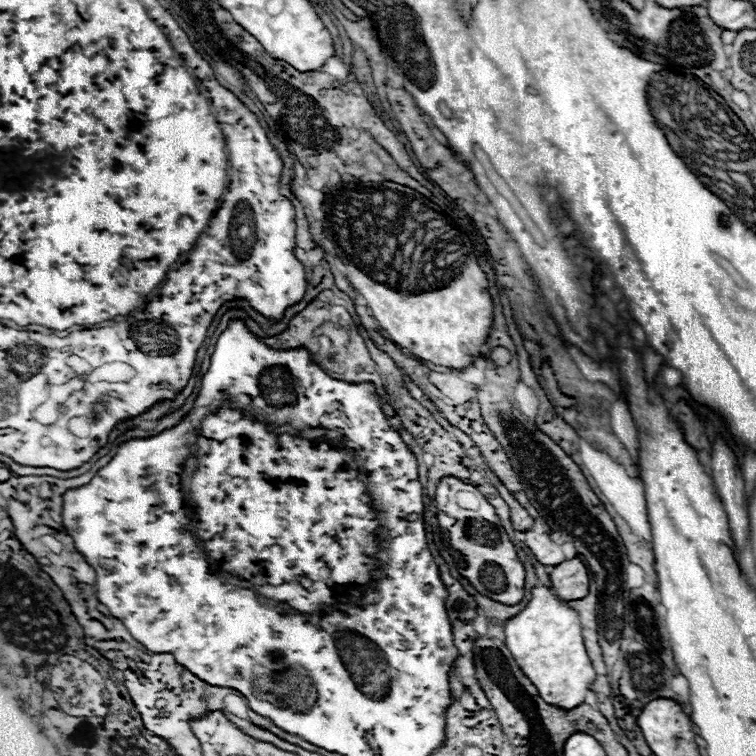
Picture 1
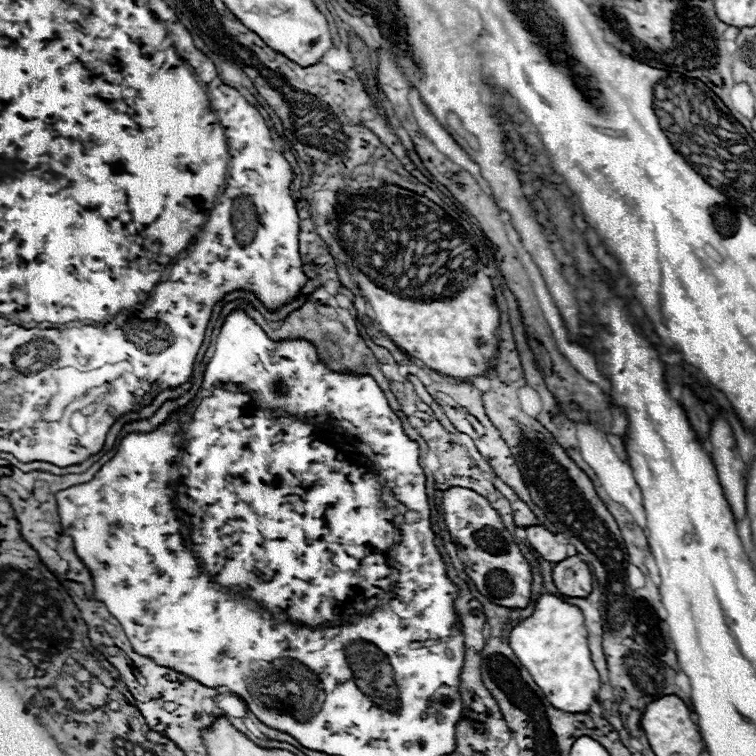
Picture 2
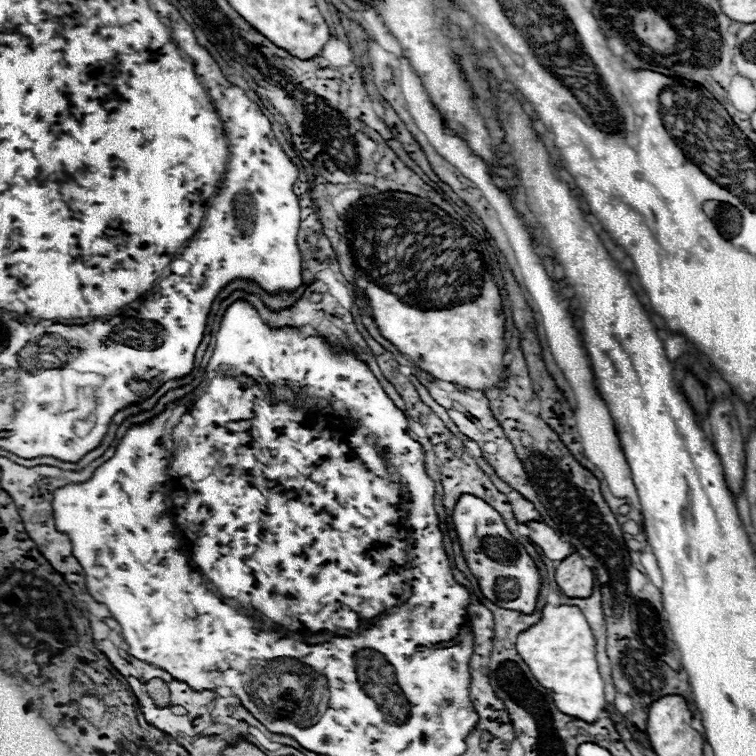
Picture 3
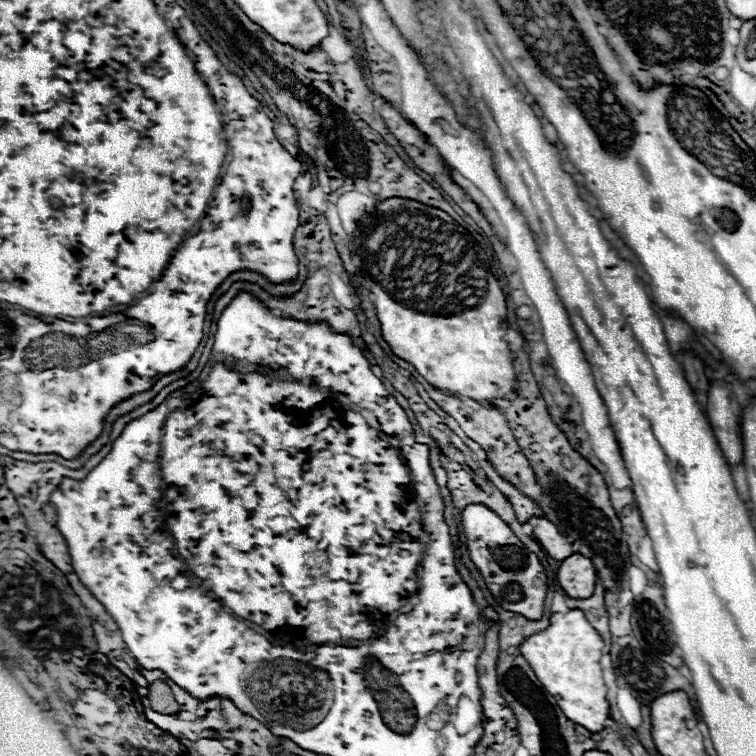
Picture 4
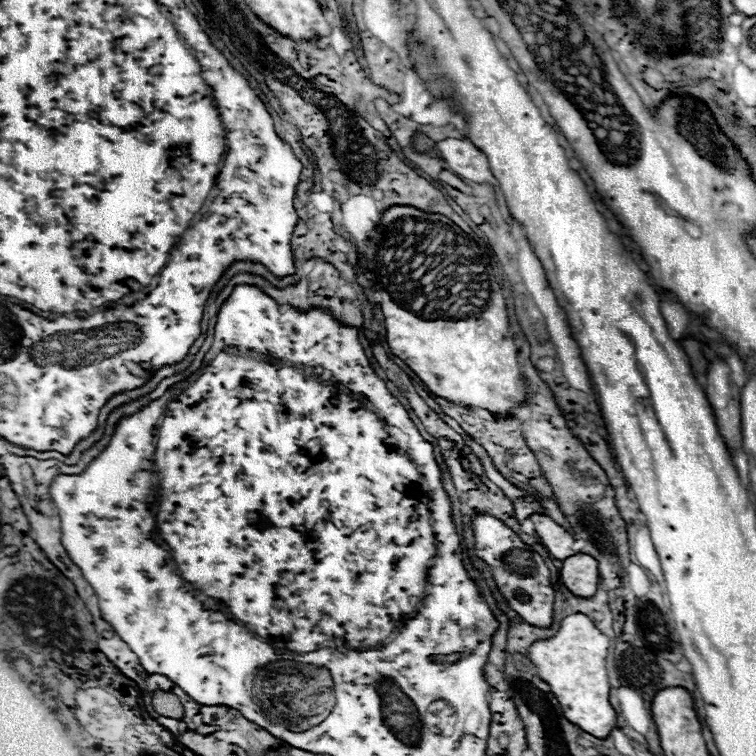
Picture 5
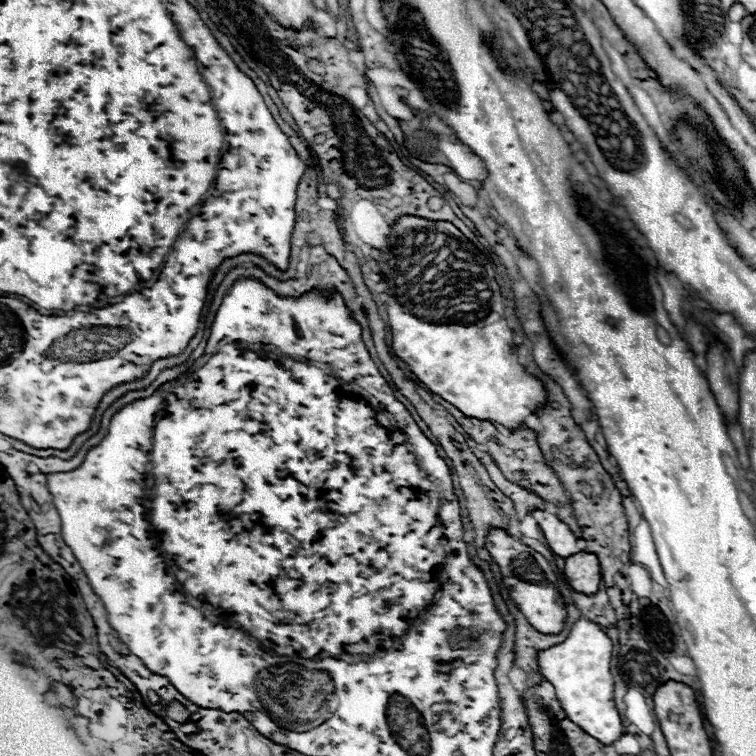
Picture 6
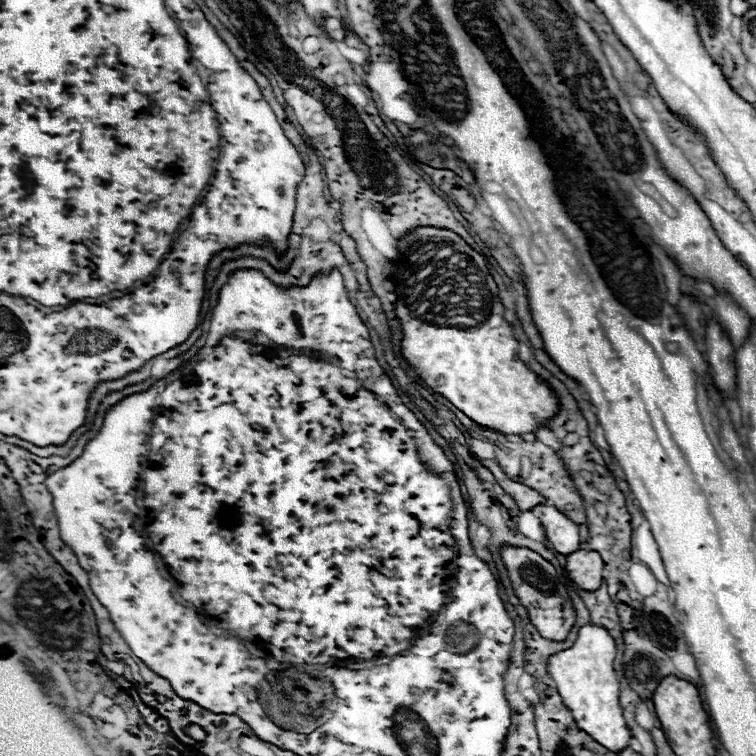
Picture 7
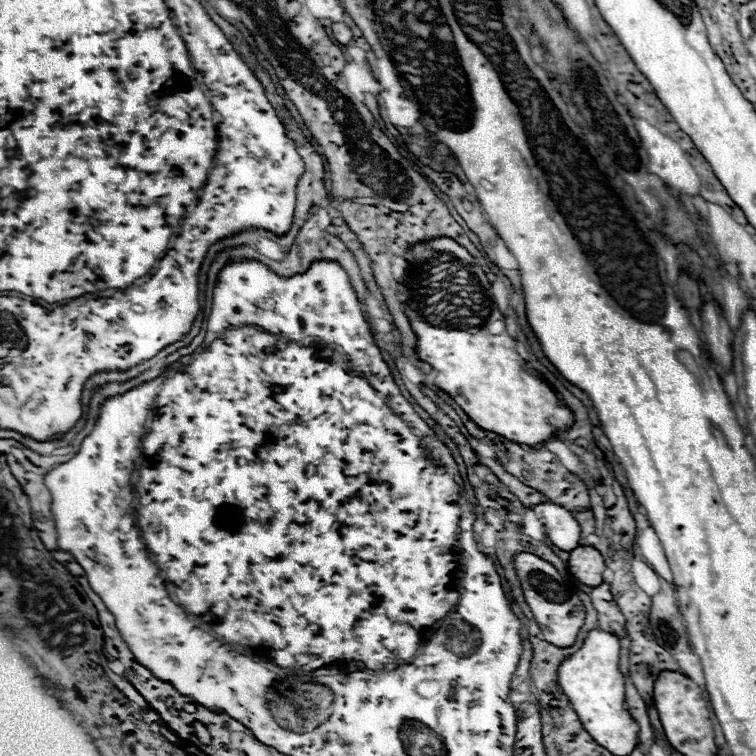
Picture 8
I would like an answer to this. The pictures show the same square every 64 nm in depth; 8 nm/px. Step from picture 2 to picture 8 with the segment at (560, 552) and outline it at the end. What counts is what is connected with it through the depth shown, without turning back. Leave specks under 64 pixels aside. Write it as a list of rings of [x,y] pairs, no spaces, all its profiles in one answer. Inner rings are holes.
[[[546,502],[546,504],[534,506],[532,510],[536,518],[542,520],[546,528],[546,536],[554,546],[558,546],[564,552],[570,552],[580,546],[580,524],[566,508]]]

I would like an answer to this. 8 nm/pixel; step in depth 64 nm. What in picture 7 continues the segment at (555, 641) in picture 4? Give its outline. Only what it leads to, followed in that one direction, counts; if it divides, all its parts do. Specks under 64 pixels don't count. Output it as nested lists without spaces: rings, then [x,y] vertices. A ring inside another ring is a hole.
[[[586,624],[578,630],[578,636],[568,650],[556,652],[548,658],[546,668],[552,680],[556,680],[560,698],[564,700],[564,706],[572,712],[572,718],[576,720],[578,728],[588,732],[598,744],[604,744],[604,748],[620,752],[626,748],[632,734],[624,722],[622,708],[618,702],[620,682],[612,668],[614,656],[616,656],[614,638],[604,628]]]

